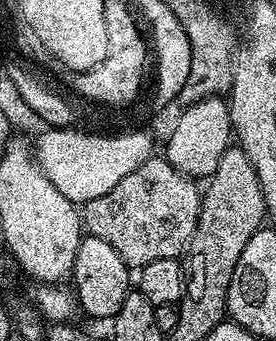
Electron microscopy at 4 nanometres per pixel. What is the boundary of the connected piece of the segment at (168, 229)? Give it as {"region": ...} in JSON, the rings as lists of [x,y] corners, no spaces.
{"region":[[[151,155],[128,178],[120,178],[108,194],[84,205],[80,215],[85,231],[108,242],[132,270],[140,270],[156,258],[177,260],[189,249],[202,209],[202,192],[194,184],[161,155]]]}

